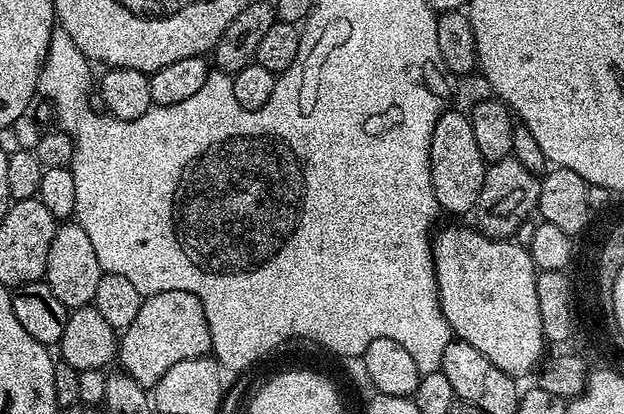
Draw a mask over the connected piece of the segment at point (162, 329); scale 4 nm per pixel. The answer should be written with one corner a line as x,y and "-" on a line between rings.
158,292
149,294
141,301
138,316
122,331
118,338
118,362
121,362
123,373
129,374
138,384
145,388
156,385
156,381
163,376
174,364
182,360
194,360
205,357
212,350
210,328
206,324
206,312
202,312
202,304
198,296
190,292

